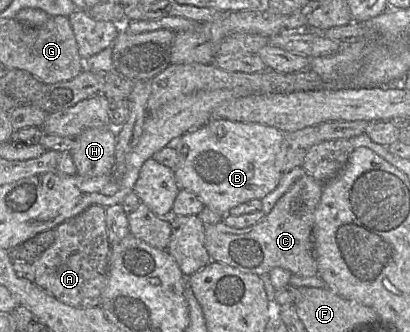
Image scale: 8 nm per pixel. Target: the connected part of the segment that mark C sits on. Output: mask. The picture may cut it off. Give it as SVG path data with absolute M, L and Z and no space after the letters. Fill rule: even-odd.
M304 174L257 224L243 229L229 227L223 221L205 225L205 248L211 261L258 276L268 274L277 267L300 277L317 276L312 229L322 187L322 183Z

